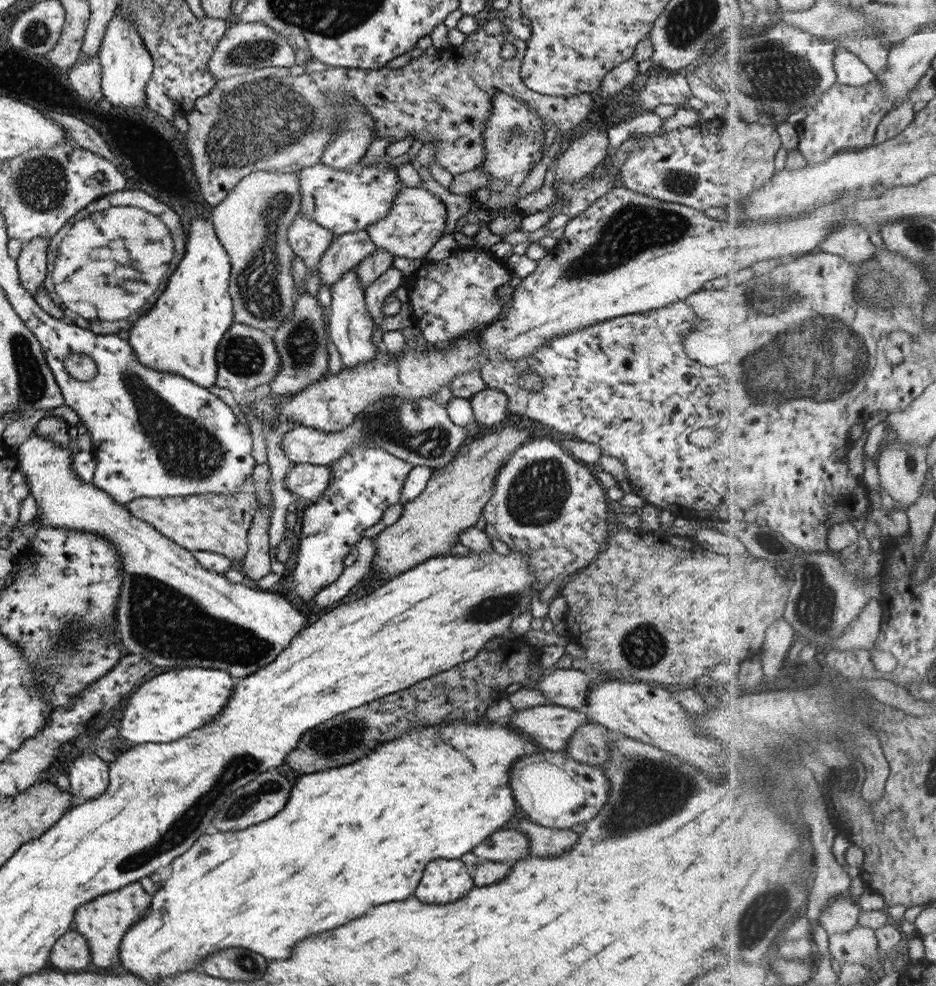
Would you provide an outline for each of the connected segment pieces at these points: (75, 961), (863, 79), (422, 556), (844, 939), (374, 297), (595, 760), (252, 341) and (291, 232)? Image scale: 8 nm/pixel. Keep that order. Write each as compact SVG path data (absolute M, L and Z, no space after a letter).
M68 929L53 943L48 959L57 970L83 970L90 962L87 941L76 930Z
M840 47L835 54L835 71L838 72L838 83L860 87L876 79L876 75L857 54L847 52Z
M507 424L492 434L467 439L466 453L456 454L445 466L433 470L422 491L404 503L398 520L371 538L375 544L375 557L371 559L370 572L364 581L389 581L429 558L449 556L450 548L459 543L459 534L473 528L478 521L483 505L491 498L500 466L527 436L529 432L525 428Z
M857 925L851 932L830 935L829 951L840 963L861 964L879 955L881 946L875 944L875 938L875 929Z
M392 266L364 288L364 303L368 310L371 323L375 325L375 330L385 317L383 311L381 311L385 297L393 293L394 290L400 286L399 283L403 279L405 279L405 277L401 275L401 272Z
M592 720L579 725L564 750L573 760L596 767L608 759L607 729Z
M235 322L225 330L217 343L215 362L217 372L214 384L219 388L227 388L235 396L259 384L268 384L280 367L279 355L270 333Z
M301 213L293 217L292 223L286 230L289 248L304 262L307 273L311 271L304 288L305 292L315 300L318 286L321 285L315 267L317 268L320 254L326 250L332 236L332 232L319 226L315 221L305 218Z

